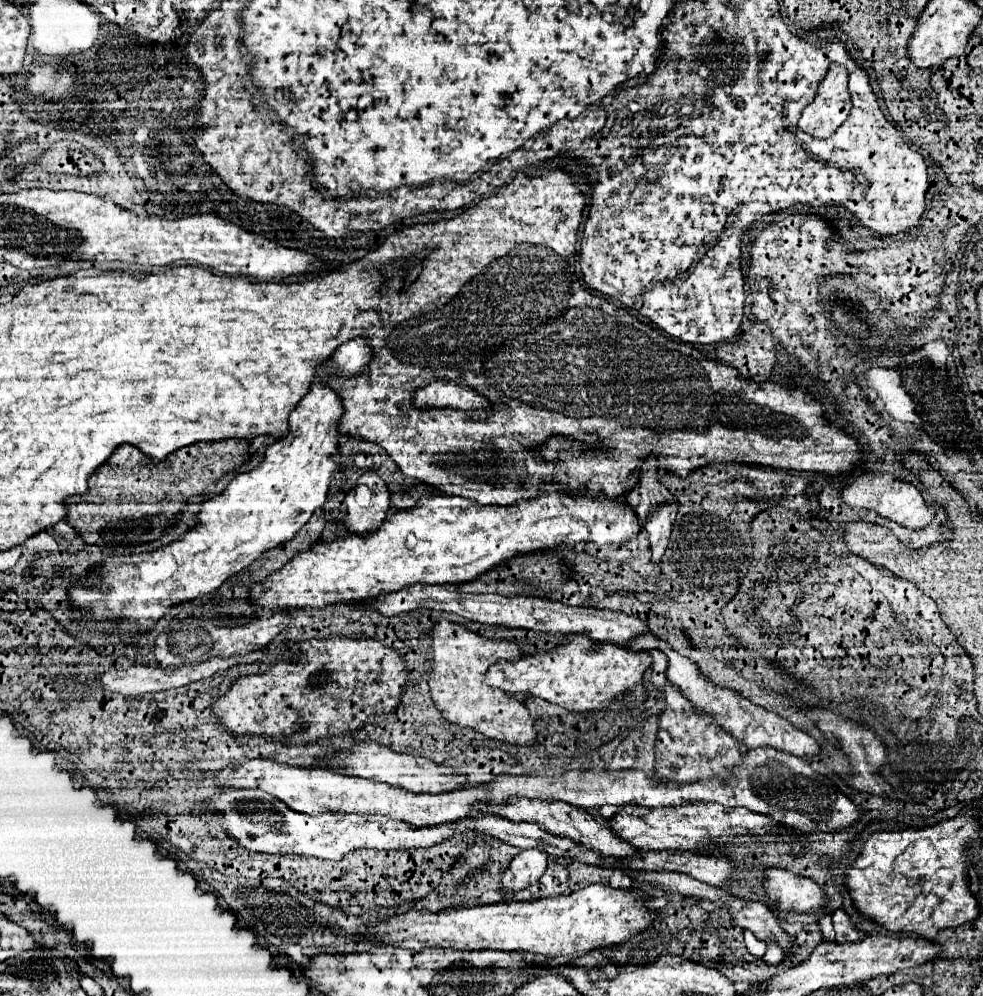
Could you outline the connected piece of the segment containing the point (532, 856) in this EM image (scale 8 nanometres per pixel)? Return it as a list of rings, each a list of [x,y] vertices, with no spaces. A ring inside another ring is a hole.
[[[526,849],[516,855],[502,875],[502,893],[518,893],[534,885],[546,871],[548,855],[538,849]]]

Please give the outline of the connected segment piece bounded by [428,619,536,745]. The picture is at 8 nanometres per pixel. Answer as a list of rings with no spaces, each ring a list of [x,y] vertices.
[[[438,621],[432,631],[432,649],[434,649],[434,671],[430,675],[430,693],[438,711],[460,727],[470,727],[490,739],[498,739],[510,745],[532,745],[536,743],[536,729],[528,709],[518,703],[512,695],[502,689],[488,687],[484,675],[490,665],[496,665],[500,659],[518,661],[522,657],[514,641],[494,641],[480,637],[462,625],[450,621]]]

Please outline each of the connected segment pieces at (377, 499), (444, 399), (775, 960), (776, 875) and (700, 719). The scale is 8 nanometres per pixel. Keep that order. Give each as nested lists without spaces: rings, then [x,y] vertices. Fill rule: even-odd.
[[[368,471],[346,495],[344,527],[350,533],[368,535],[386,519],[388,509],[390,493],[386,483],[376,475],[376,471]]]
[[[434,381],[428,387],[422,387],[414,393],[414,405],[420,409],[428,407],[452,407],[460,411],[470,411],[470,409],[488,409],[486,397],[480,393],[456,385],[456,383],[444,383],[444,381]]]
[[[768,943],[768,951],[766,951],[766,955],[764,955],[764,961],[766,961],[768,965],[778,965],[778,963],[782,963],[782,959],[784,959],[782,949],[780,949],[776,943]]]
[[[766,869],[766,891],[768,897],[784,911],[808,913],[822,909],[828,899],[824,891],[806,877],[796,877],[792,871],[784,869]]]
[[[672,685],[664,687],[666,697],[666,711],[660,715],[660,731],[656,735],[656,773],[660,777],[690,783],[698,781],[698,777],[712,777],[726,769],[734,769],[742,763],[742,753],[736,741],[718,729],[710,717],[704,713],[696,713],[694,705],[678,693]]]

